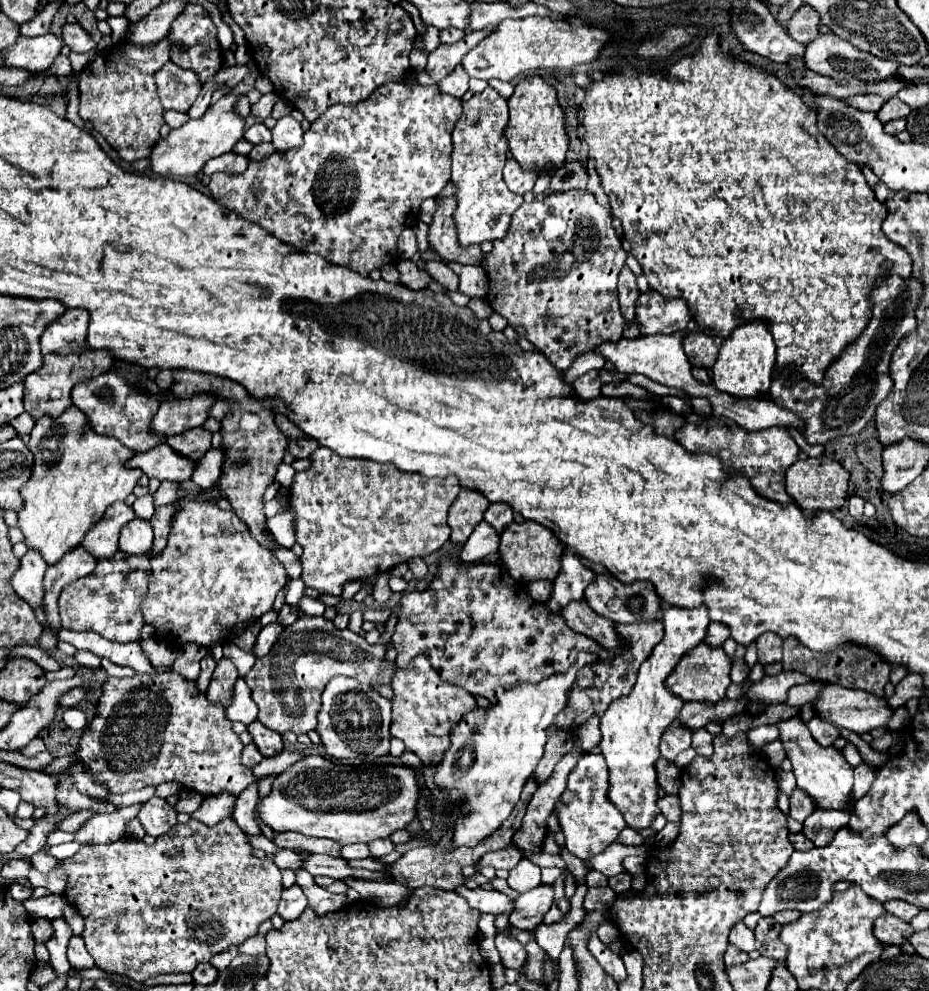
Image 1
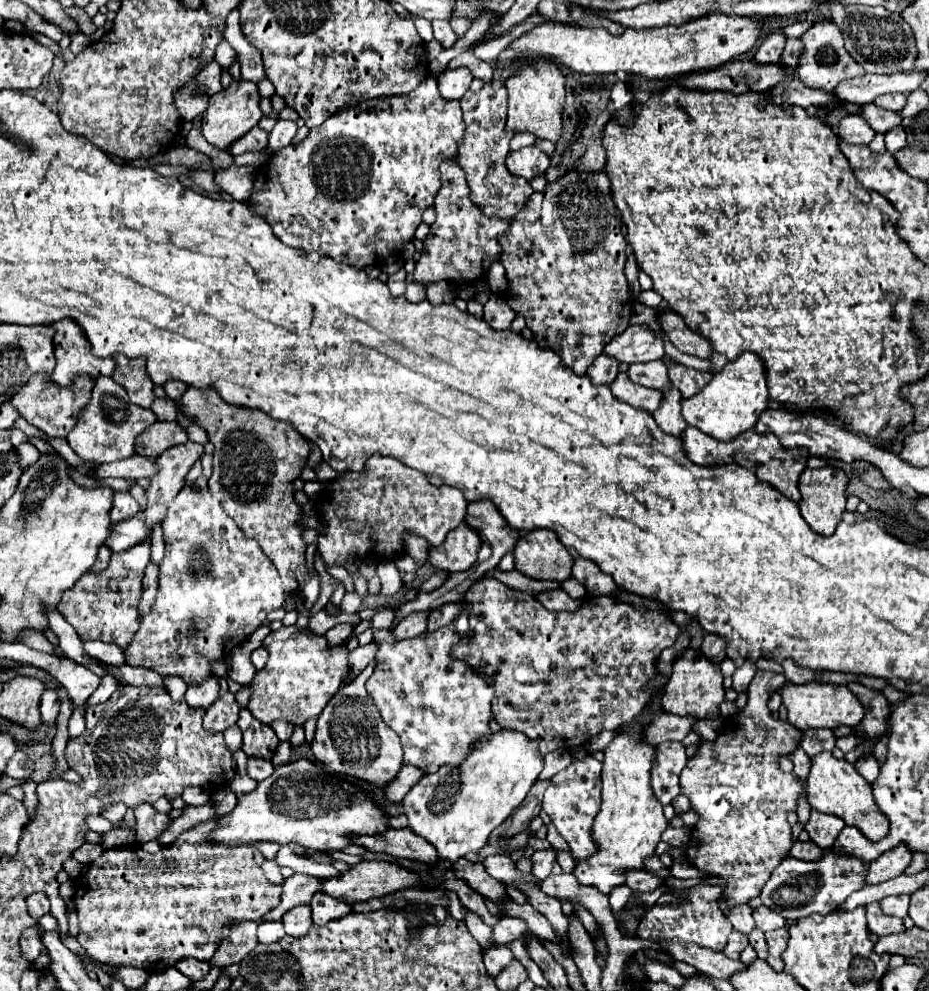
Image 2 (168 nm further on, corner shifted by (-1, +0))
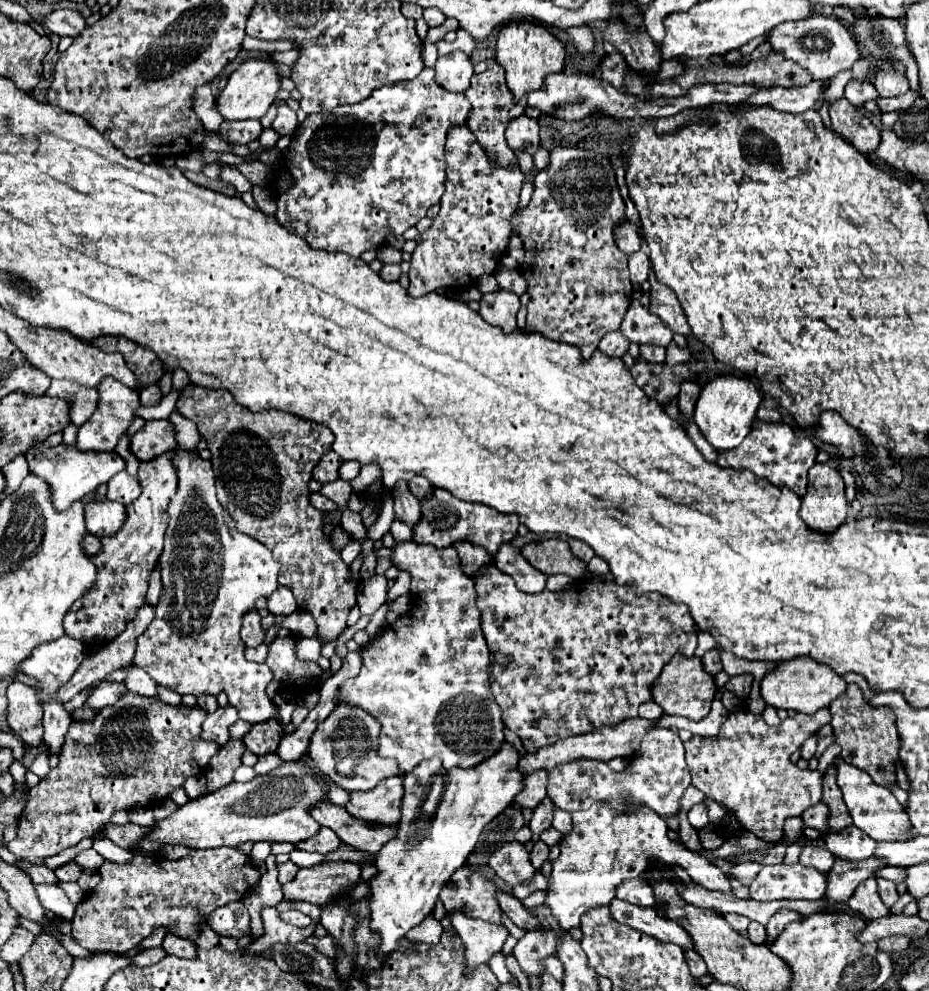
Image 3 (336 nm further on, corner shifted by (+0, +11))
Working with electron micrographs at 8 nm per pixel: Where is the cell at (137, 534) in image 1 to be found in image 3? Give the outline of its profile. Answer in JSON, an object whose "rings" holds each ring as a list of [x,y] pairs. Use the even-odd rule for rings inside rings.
{"rings":[[[95,500],[85,508],[87,530],[99,538],[113,536],[125,524],[127,512],[123,504],[109,502],[109,500]]]}

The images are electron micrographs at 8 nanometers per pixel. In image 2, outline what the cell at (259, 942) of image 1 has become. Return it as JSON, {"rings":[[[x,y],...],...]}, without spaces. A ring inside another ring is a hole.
{"rings":[[[302,873],[290,875],[282,885],[282,903],[278,907],[274,907],[270,913],[266,913],[264,919],[266,921],[268,919],[280,919],[288,909],[292,909],[296,905],[310,903],[312,895],[320,889],[318,885],[320,885],[320,881],[316,881],[316,877],[302,875]]]}

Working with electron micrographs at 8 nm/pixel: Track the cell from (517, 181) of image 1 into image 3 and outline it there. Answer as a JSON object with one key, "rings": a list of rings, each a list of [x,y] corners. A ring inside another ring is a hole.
{"rings":[[[521,114],[509,124],[509,130],[505,132],[507,144],[513,152],[527,152],[529,156],[535,156],[535,152],[541,148],[539,138],[539,122]]]}

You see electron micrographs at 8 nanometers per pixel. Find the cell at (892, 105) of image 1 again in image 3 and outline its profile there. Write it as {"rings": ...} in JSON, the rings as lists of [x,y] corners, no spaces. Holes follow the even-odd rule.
{"rings":[[[893,68],[879,70],[873,84],[875,84],[879,96],[899,96],[899,94],[905,94],[909,90],[905,74],[897,72]]]}

